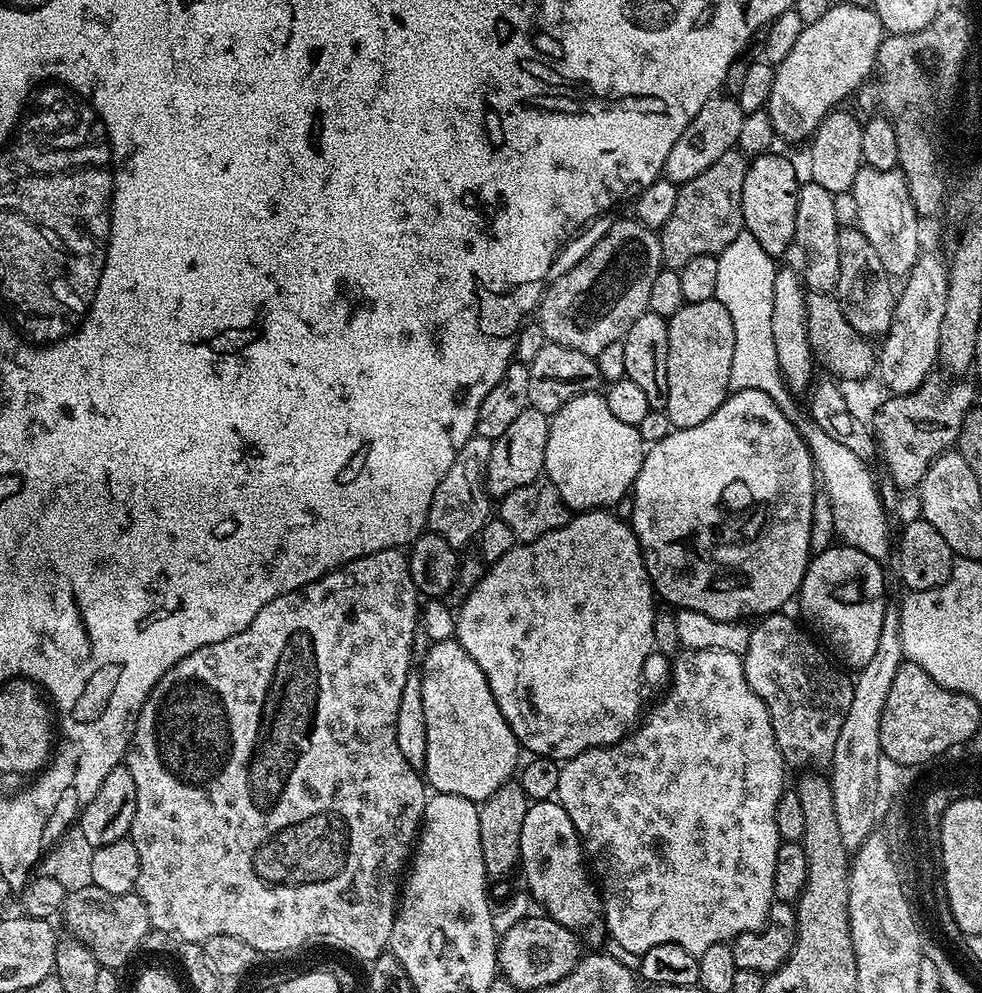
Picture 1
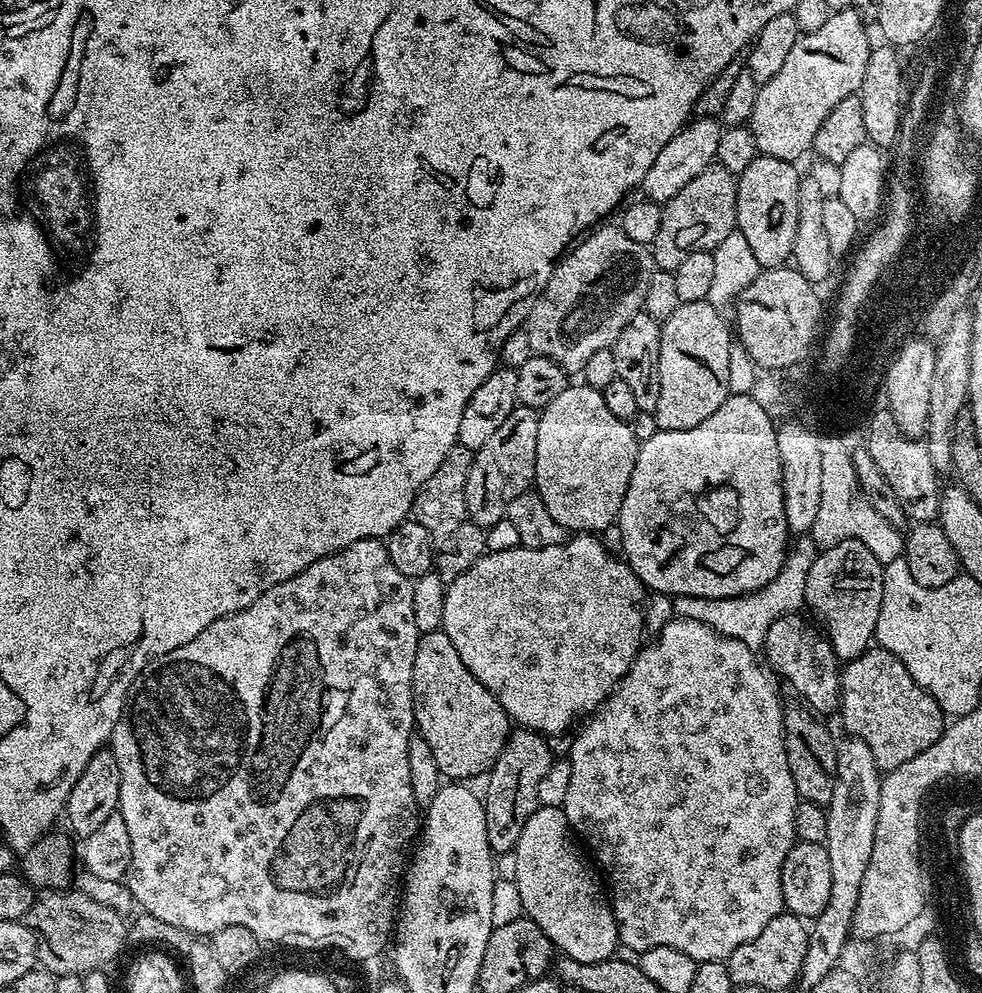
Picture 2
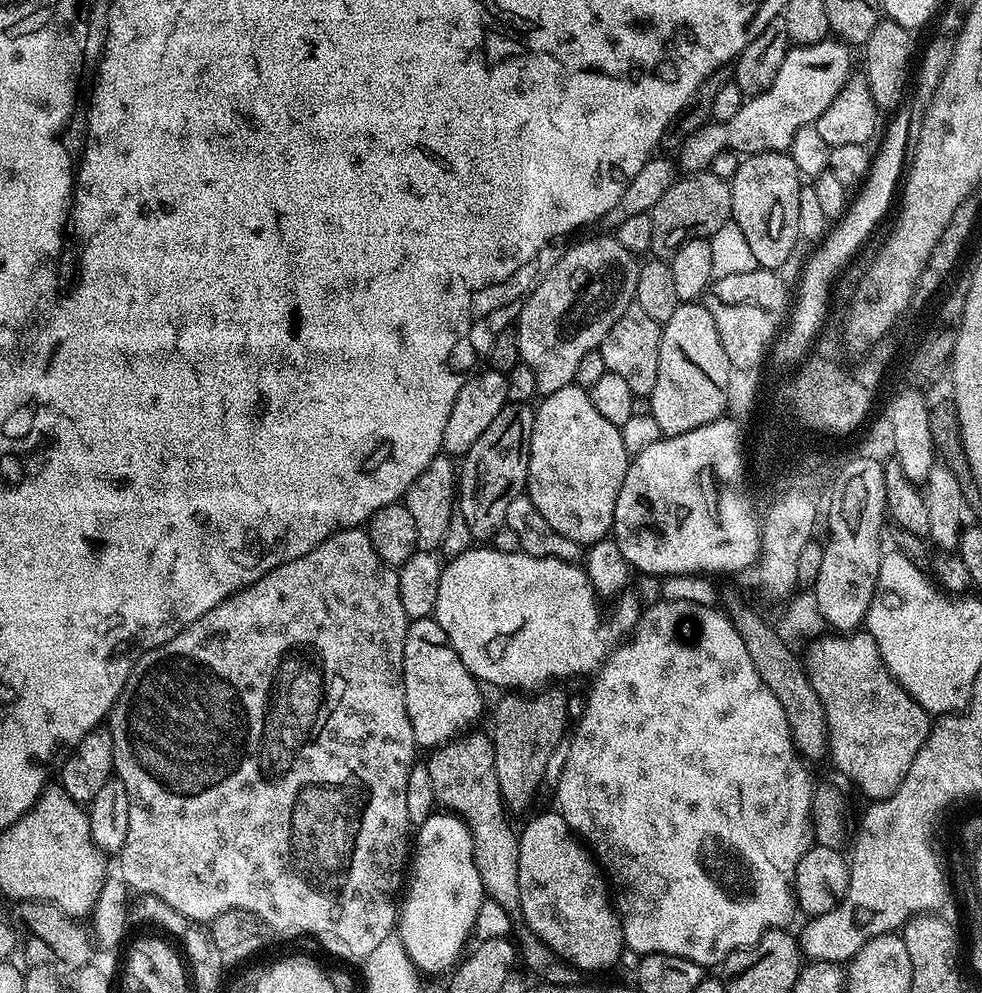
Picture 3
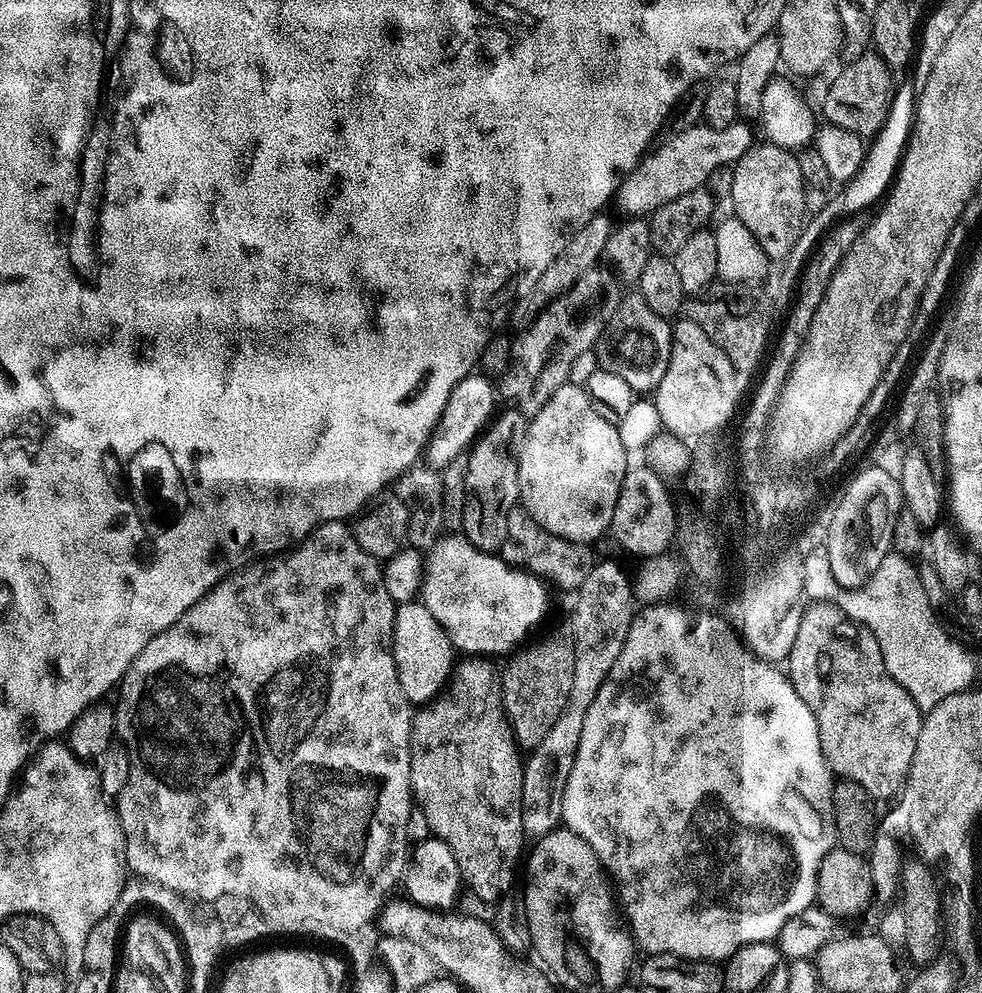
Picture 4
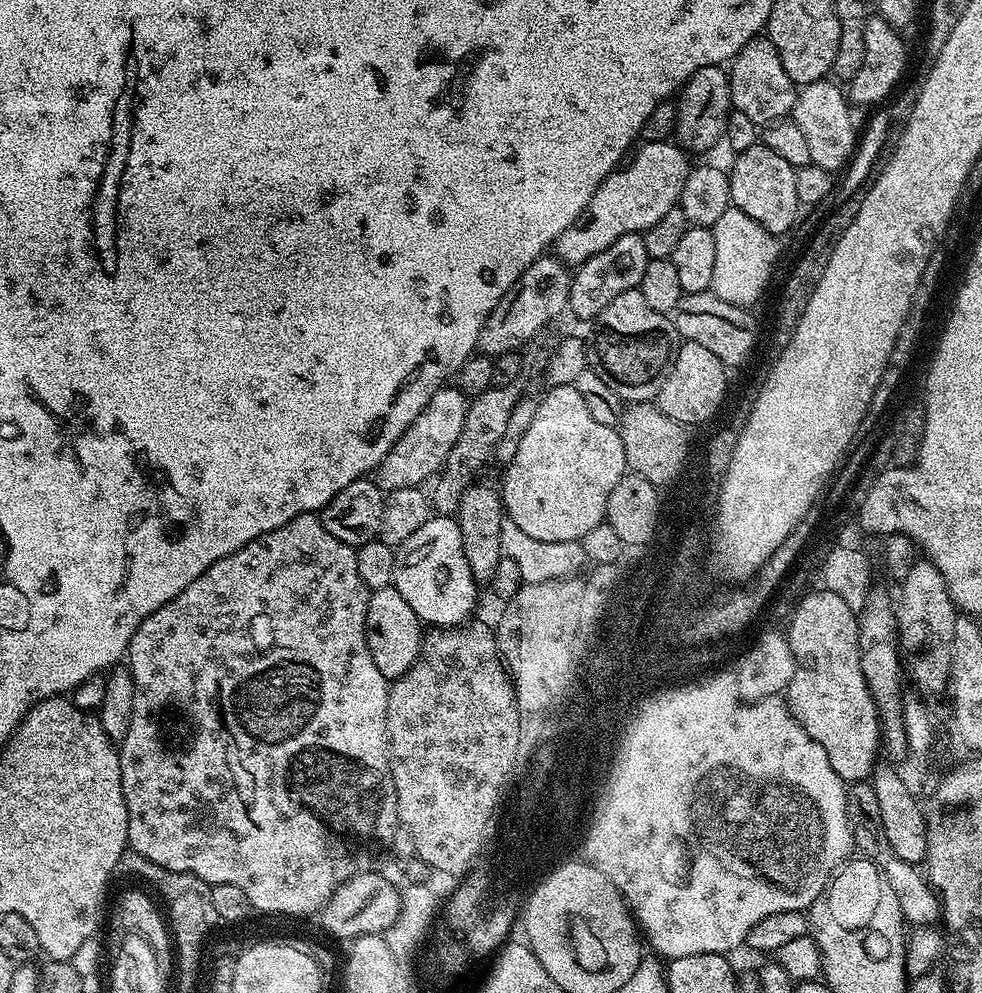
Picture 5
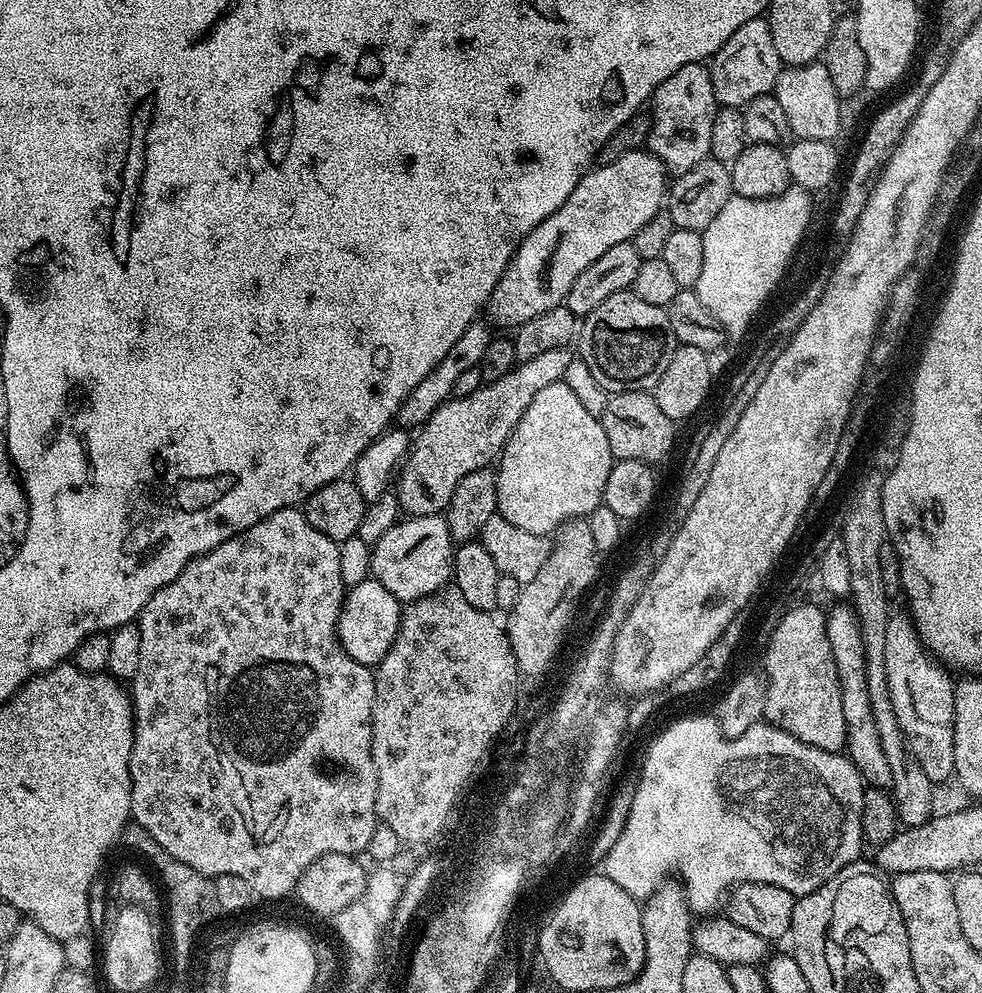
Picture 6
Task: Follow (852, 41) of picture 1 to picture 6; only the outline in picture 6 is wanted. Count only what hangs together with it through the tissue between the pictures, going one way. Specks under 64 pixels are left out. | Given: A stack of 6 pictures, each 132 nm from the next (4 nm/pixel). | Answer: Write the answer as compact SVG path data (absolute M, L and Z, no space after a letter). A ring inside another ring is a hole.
M647 150L627 152L619 156L618 159L610 161L608 164L600 164L585 172L584 177L578 182L578 186L574 186L570 198L566 198L566 202L562 202L562 206L558 210L554 210L554 214L550 214L550 218L538 222L538 226L534 226L534 230L530 230L530 234L526 234L526 238L518 246L514 258L508 263L506 270L502 274L502 278L498 278L498 286L494 286L494 290L490 294L486 305L487 319L493 325L501 324L504 328L516 330L521 324L530 322L532 318L536 318L540 314L545 314L546 311L550 311L554 307L563 305L564 299L570 294L570 286L574 286L574 278L578 278L578 274L582 274L582 270L586 270L586 266L590 266L590 262L595 262L605 250L610 250L610 246L618 246L618 242L631 240L632 237L638 234L638 230L642 230L642 226L646 226L646 222L650 222L650 218L654 218L654 214L658 214L665 207L666 180L664 184L664 176L666 177L664 163L655 154Z

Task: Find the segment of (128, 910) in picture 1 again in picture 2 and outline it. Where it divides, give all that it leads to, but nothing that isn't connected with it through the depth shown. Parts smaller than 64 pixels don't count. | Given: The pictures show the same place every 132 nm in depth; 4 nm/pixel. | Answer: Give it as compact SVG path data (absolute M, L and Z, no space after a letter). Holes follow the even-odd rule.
M48 890L37 895L26 923L36 933L36 946L46 946L52 962L56 960L58 969L62 966L62 976L107 969L128 940L128 924L121 913L77 890Z

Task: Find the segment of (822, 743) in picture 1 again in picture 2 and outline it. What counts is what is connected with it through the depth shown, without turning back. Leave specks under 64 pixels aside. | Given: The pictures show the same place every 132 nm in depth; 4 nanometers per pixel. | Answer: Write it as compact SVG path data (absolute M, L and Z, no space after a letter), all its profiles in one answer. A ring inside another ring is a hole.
M792 612L784 617L778 618L770 630L766 633L764 645L762 647L762 656L766 661L767 667L773 673L777 672L798 695L807 707L811 708L817 714L825 714L824 712L835 713L840 707L840 674L842 671L841 661L836 659L832 643L828 641L827 636L811 619L803 620L802 615Z

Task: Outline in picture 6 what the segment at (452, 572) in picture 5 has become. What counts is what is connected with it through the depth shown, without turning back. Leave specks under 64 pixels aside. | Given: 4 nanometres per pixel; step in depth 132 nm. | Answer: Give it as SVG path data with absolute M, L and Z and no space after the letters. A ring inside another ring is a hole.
M443 515L418 516L401 519L400 523L390 526L376 544L371 545L371 579L382 582L390 594L401 602L411 602L439 592L452 580L452 561L454 559L454 541L448 529L447 519Z

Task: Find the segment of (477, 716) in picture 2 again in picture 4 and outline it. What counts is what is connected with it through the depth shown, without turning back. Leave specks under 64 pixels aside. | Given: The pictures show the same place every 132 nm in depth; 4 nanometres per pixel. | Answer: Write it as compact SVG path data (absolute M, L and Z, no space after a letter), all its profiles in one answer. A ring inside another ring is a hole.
M419 599L397 603L391 650L398 670L398 686L402 686L409 704L422 706L443 691L454 667L454 649L446 630L438 626L438 618Z

